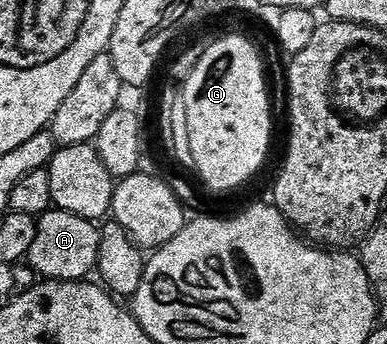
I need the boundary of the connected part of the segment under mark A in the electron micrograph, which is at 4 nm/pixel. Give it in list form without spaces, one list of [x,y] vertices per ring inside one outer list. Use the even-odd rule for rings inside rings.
[[[56,209],[46,211],[37,219],[35,241],[29,250],[27,263],[30,263],[45,281],[71,283],[92,276],[89,274],[94,274],[102,236],[97,227],[94,220],[75,217],[75,213]]]

